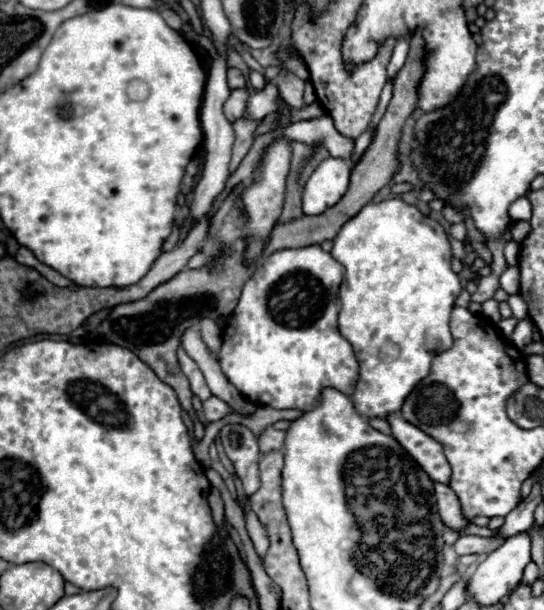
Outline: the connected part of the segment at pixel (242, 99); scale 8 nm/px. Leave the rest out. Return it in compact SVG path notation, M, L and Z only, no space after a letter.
M242 88L242 90L232 90L230 98L228 98L226 104L224 104L224 114L226 114L226 118L228 118L230 122L242 118L242 114L244 114L244 110L246 110L248 96L250 96L250 94L248 94L246 88Z

